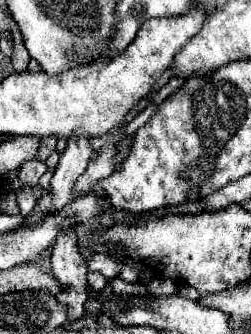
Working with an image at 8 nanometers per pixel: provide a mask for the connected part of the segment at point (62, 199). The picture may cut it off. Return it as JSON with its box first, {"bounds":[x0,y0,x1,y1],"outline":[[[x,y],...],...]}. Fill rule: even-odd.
{"bounds":[51,136,93,210],"outline":[[[71,136],[67,140],[67,148],[63,150],[55,174],[51,178],[51,194],[55,210],[63,210],[69,202],[73,202],[73,184],[85,172],[89,160],[93,156],[91,138],[87,136]]]}

